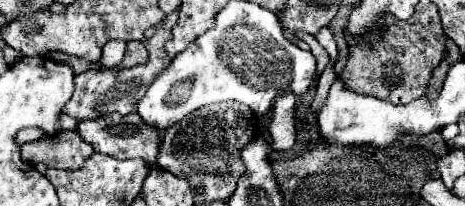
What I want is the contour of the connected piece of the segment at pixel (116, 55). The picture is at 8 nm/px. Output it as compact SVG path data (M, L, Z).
M111 40L105 48L103 48L103 54L99 58L97 64L101 64L101 68L119 68L121 62L123 62L123 56L125 56L125 44L121 40Z

